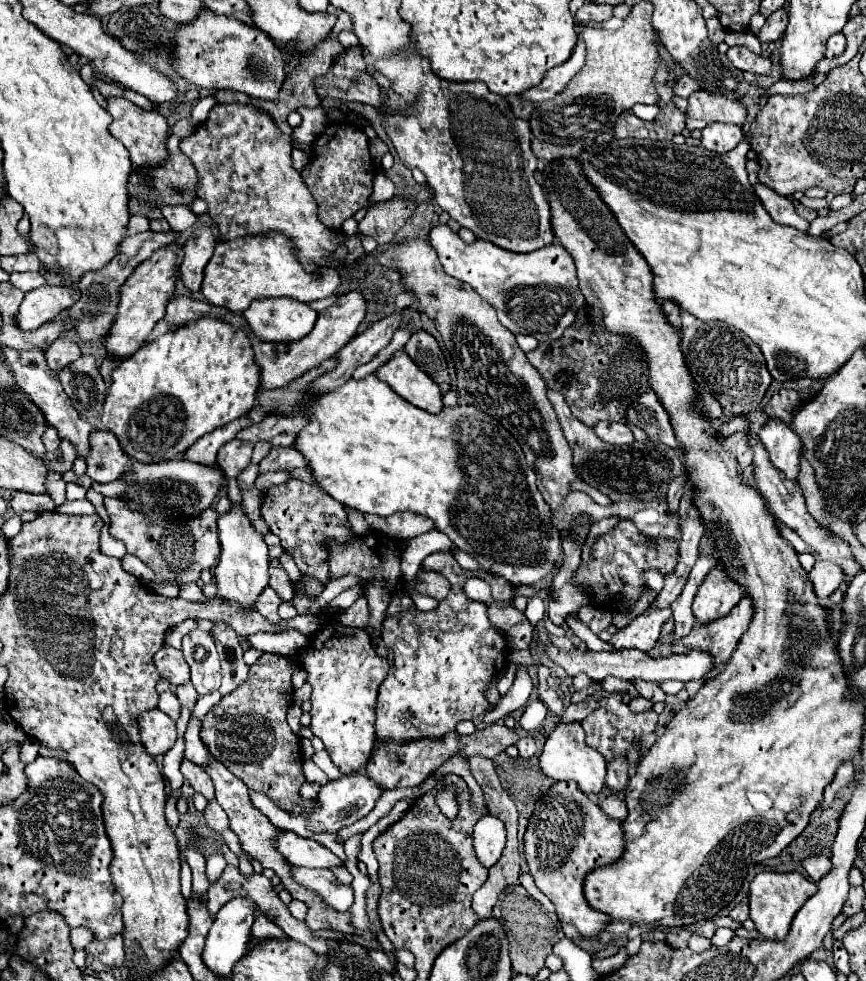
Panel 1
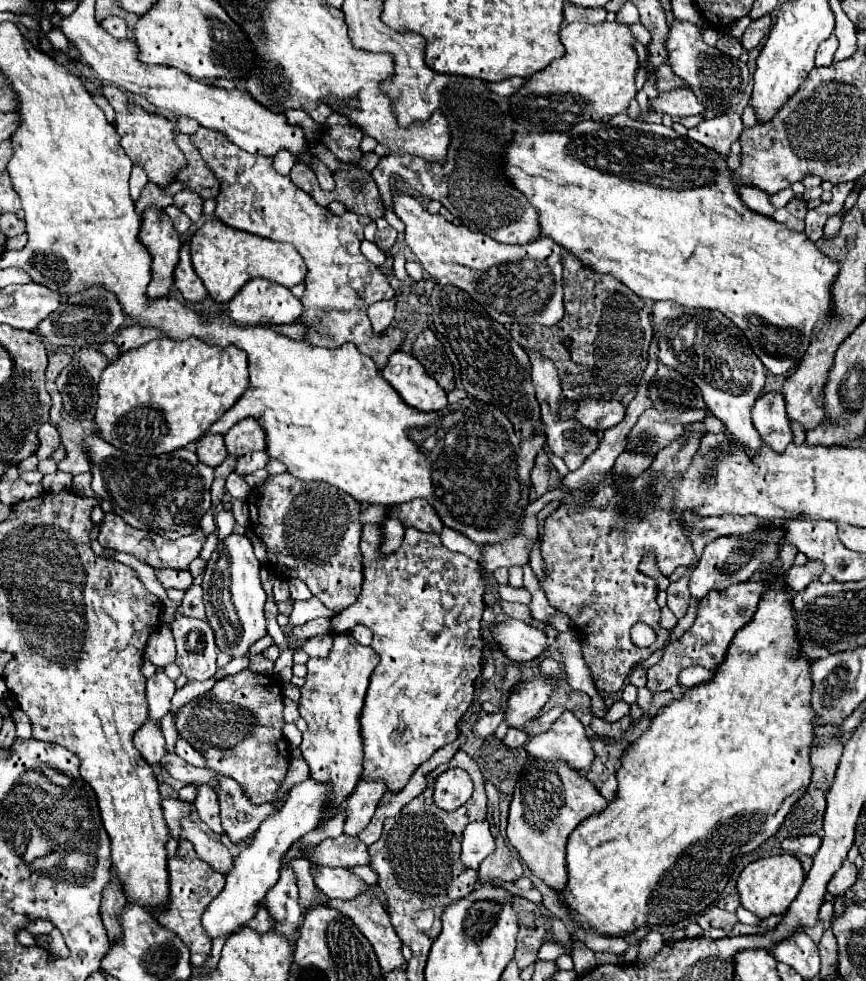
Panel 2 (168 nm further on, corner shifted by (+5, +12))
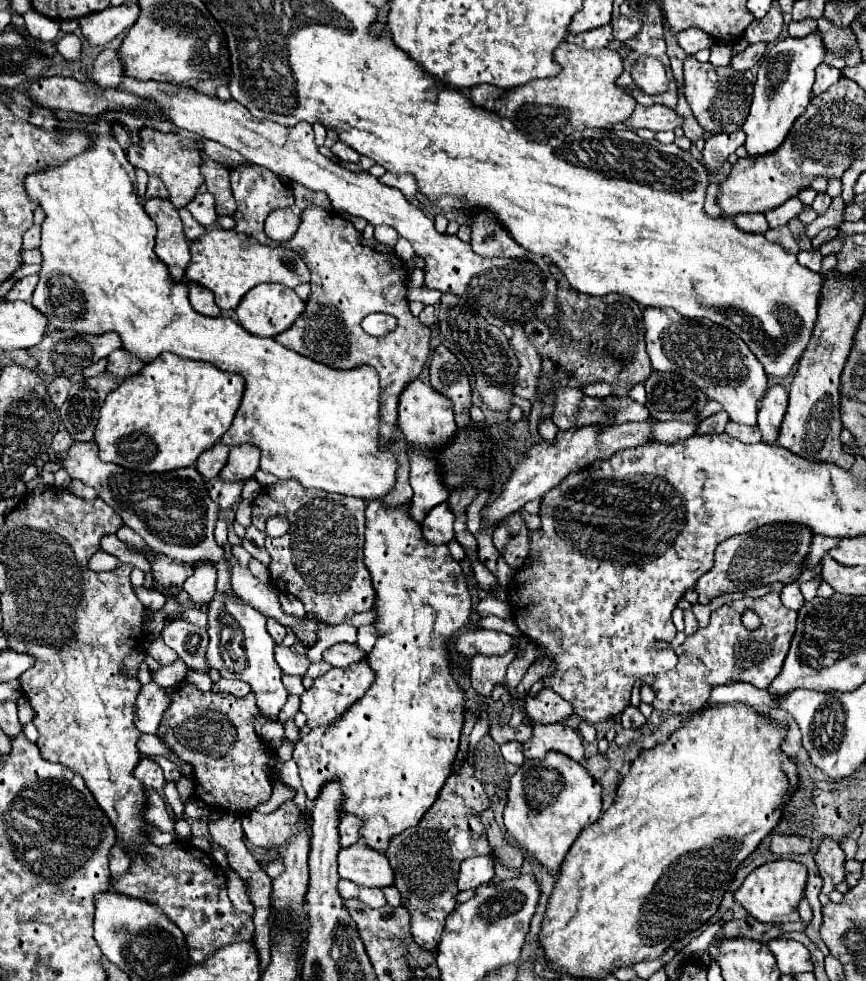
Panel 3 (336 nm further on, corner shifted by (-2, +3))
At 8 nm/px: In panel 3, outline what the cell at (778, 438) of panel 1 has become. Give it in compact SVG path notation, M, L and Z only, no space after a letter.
M773 386L767 390L765 398L759 406L757 426L761 430L761 440L767 444L777 444L777 434L781 430L781 422L787 410L787 392L781 386Z

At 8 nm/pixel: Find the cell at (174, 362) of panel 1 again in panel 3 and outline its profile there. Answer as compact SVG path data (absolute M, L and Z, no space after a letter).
M159 354L133 378L127 378L117 386L117 390L107 394L95 430L95 442L99 446L101 460L139 472L167 472L195 464L199 454L219 442L229 430L243 398L243 382L245 378L241 374L217 370L209 362L185 360L175 354Z

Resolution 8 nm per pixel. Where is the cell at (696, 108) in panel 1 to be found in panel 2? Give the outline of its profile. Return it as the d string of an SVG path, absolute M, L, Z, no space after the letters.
M686 87L660 93L656 99L650 101L650 109L654 113L662 113L670 117L686 117L686 115L702 113L702 105L698 105L698 99Z

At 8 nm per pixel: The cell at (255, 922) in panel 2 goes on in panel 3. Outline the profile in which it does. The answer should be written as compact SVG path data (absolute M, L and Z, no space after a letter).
M227 870L226 876L228 878L227 892L233 906L235 906L235 908L239 911L245 912L252 916L255 912L255 908L248 900L244 882L233 871Z

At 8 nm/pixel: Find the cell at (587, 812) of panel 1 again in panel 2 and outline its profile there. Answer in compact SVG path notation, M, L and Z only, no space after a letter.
M530 759L514 787L506 837L508 843L520 853L528 869L552 889L560 891L566 885L566 841L576 825L602 811L608 801L596 787L564 761Z

